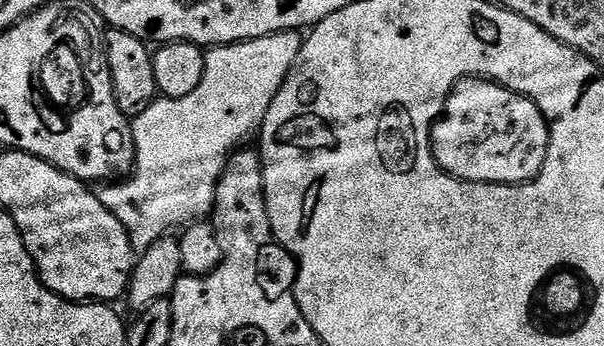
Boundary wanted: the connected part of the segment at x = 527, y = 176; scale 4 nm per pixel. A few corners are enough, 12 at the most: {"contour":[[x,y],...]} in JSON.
{"contour":[[462,79],[432,156],[467,183],[530,183],[546,165],[538,105]]}

